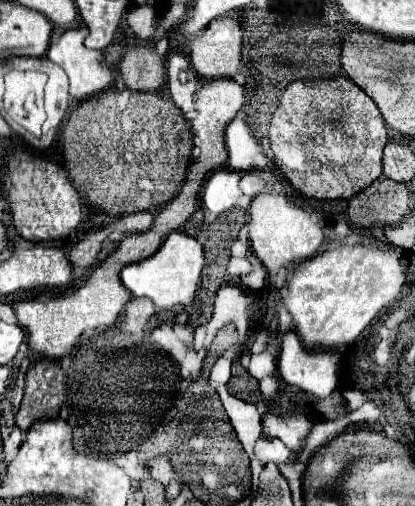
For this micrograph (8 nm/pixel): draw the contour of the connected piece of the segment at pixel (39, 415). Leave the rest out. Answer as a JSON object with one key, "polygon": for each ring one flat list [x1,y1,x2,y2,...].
{"polygon":[[40,359,26,371,26,387,16,425,28,431,34,421,56,417,64,403,64,371,60,361]]}

